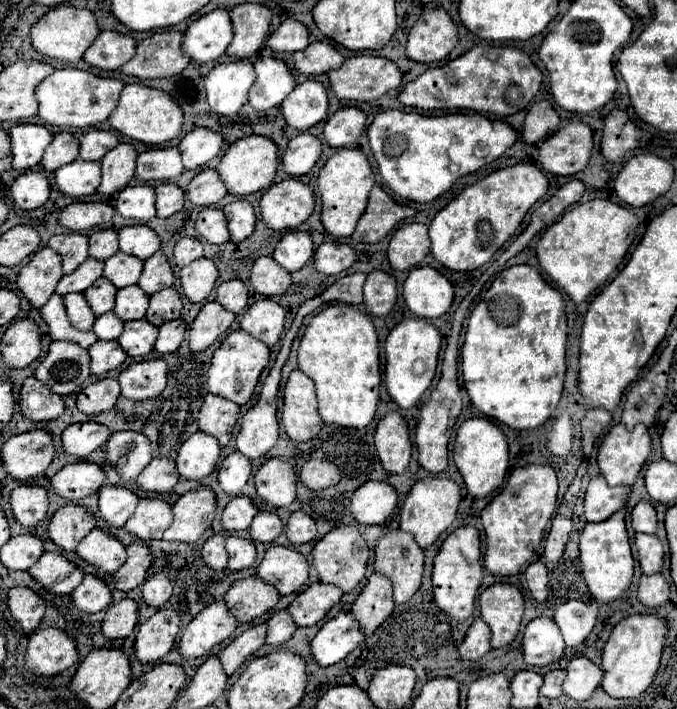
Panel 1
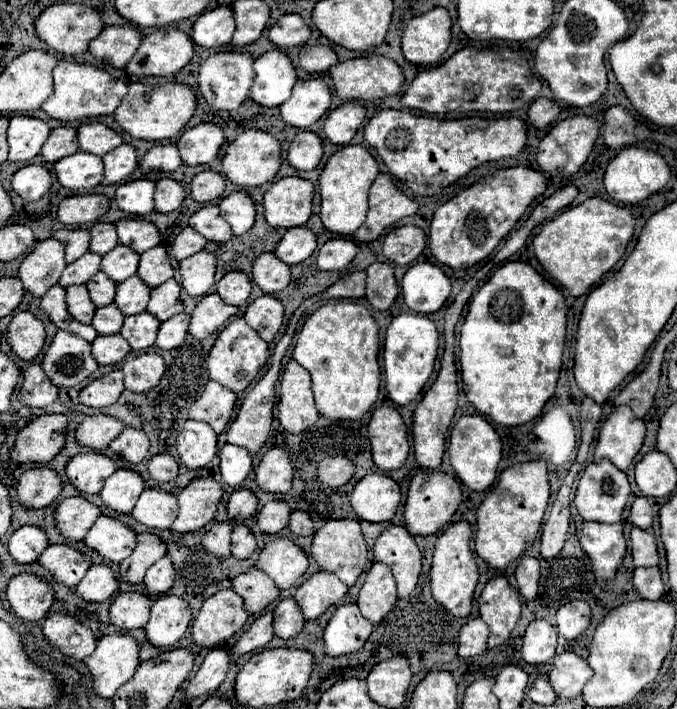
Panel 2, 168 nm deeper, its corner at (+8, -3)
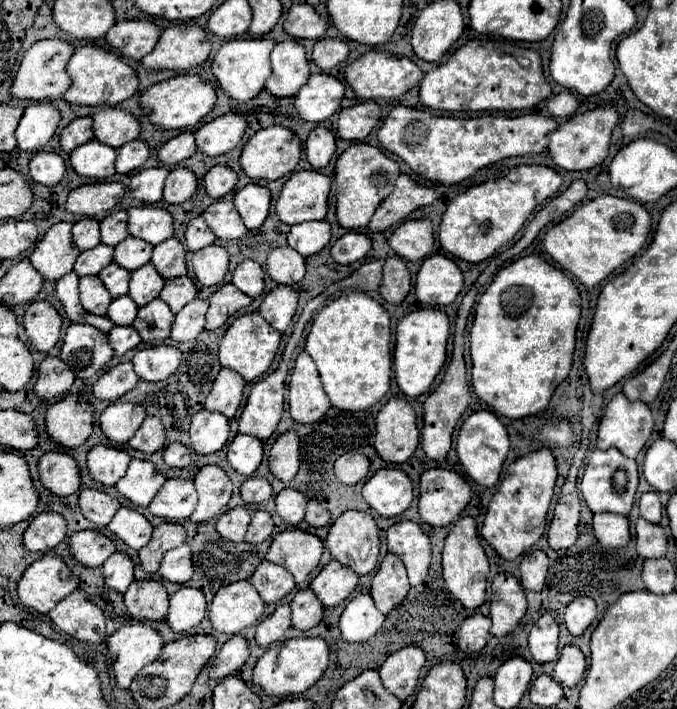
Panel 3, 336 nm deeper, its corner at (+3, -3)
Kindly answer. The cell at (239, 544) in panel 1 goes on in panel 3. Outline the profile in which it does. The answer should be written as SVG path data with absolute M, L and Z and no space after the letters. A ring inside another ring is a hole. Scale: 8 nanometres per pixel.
M257 510L257 512L253 514L253 522L251 522L249 530L247 530L245 540L251 542L251 544L265 542L265 540L271 536L273 526L275 526L275 524L273 524L273 516L271 516L267 510Z

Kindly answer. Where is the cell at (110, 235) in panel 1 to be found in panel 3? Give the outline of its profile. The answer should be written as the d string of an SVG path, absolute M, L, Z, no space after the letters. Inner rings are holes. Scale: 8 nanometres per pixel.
M115 212L101 220L101 242L115 246L129 236L127 232L127 212Z

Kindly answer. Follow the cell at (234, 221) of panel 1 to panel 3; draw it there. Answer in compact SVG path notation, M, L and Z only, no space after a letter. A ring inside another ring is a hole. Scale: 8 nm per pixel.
M249 184L235 194L233 202L235 202L235 208L241 214L245 226L249 230L253 230L253 228L259 228L269 214L271 192L267 186Z

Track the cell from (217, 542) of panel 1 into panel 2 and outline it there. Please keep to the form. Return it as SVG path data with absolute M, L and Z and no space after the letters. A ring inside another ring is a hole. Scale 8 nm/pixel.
M214 524L202 538L202 546L212 556L230 556L230 524Z

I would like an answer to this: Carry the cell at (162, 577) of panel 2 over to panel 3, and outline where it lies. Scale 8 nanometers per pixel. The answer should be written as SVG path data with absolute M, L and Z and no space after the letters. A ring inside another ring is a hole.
M181 544L173 550L169 550L161 562L159 574L177 584L185 584L193 576L193 560L191 560L191 548L189 544Z

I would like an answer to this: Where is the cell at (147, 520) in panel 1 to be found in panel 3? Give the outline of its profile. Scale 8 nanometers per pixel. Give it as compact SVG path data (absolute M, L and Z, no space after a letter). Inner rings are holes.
M173 478L167 480L161 492L149 504L149 512L173 522L181 522L193 514L197 506L197 492L193 480Z

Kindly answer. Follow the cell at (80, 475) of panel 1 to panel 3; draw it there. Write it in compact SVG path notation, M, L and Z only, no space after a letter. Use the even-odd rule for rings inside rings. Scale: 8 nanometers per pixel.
M97 444L87 456L89 474L103 486L115 486L117 480L125 476L129 462L131 462L129 452L105 444Z

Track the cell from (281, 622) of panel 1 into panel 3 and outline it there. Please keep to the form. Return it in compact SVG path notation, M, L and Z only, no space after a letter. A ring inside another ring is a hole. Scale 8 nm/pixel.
M311 588L305 590L297 590L297 594L293 596L291 602L291 626L297 630L309 630L315 624L319 624L319 620L323 618L323 604L315 598Z

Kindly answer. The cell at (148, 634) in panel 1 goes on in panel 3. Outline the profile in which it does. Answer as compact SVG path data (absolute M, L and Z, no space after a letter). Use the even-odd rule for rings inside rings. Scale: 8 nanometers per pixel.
M183 586L169 600L167 622L175 632L189 632L205 618L205 610L207 610L205 594L197 588Z

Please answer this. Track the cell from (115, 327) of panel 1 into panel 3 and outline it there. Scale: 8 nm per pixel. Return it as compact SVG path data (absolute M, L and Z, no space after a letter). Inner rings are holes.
M121 296L121 298L115 298L109 306L109 312L107 316L117 324L117 326L129 326L133 324L135 316L137 316L137 304L131 296Z

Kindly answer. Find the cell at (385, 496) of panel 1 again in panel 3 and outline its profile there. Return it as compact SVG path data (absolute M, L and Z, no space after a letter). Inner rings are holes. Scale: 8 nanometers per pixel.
M399 468L377 470L363 486L363 498L379 516L403 514L413 502L413 484Z

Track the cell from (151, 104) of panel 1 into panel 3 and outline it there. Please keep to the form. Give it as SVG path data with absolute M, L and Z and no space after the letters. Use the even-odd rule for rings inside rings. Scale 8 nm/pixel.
M181 74L147 88L141 96L141 106L153 124L167 130L183 130L187 126L195 126L201 118L205 118L213 110L215 100L215 86L207 78L199 74Z

